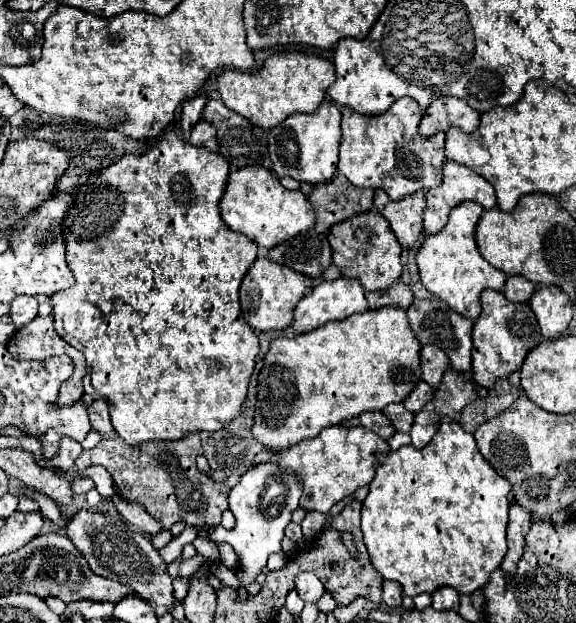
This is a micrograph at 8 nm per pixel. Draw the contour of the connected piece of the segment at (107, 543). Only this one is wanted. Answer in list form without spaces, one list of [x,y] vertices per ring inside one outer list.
[[[78,510],[66,524],[66,536],[76,546],[76,550],[88,560],[88,566],[94,574],[128,582],[132,590],[136,590],[144,600],[156,606],[172,606],[172,578],[166,572],[166,562],[160,558],[158,550],[150,544],[144,534],[134,534],[128,524],[118,518],[106,516],[102,512]]]

